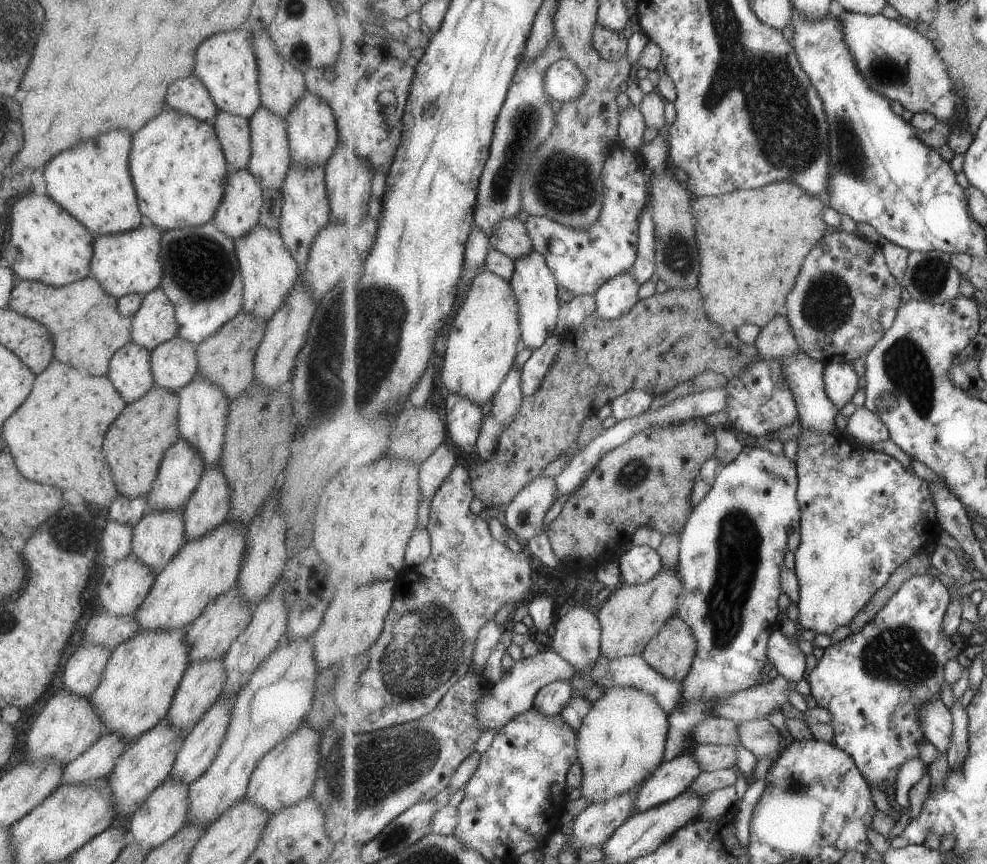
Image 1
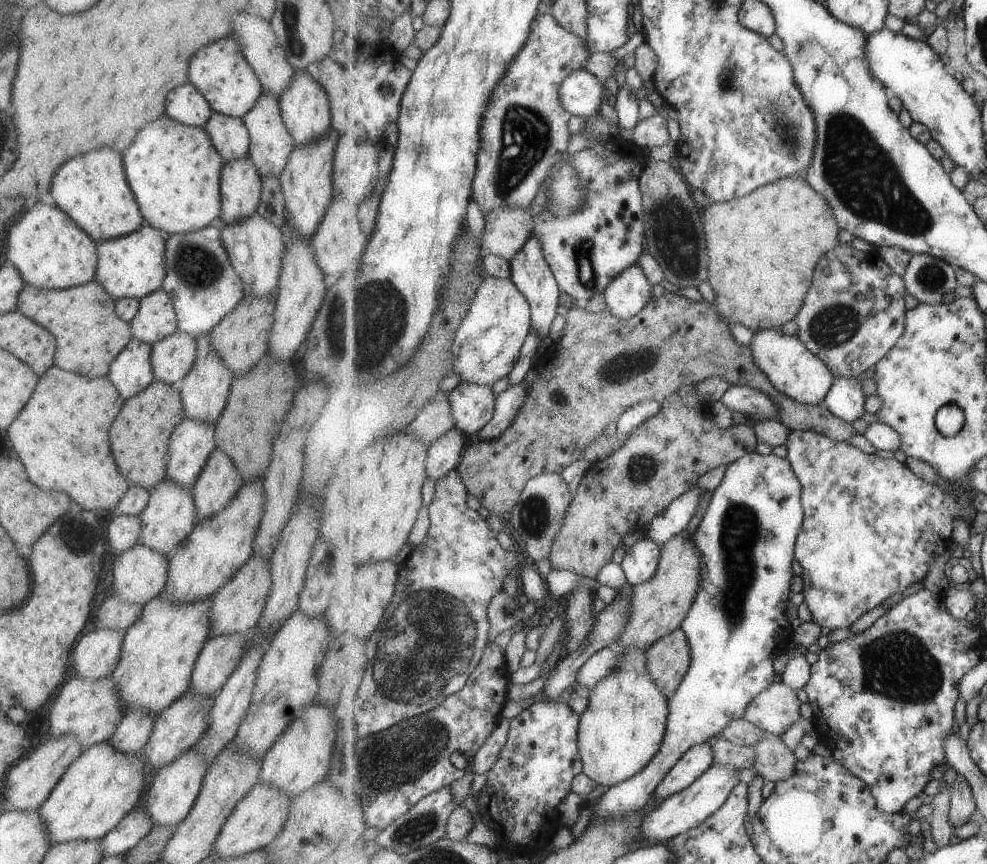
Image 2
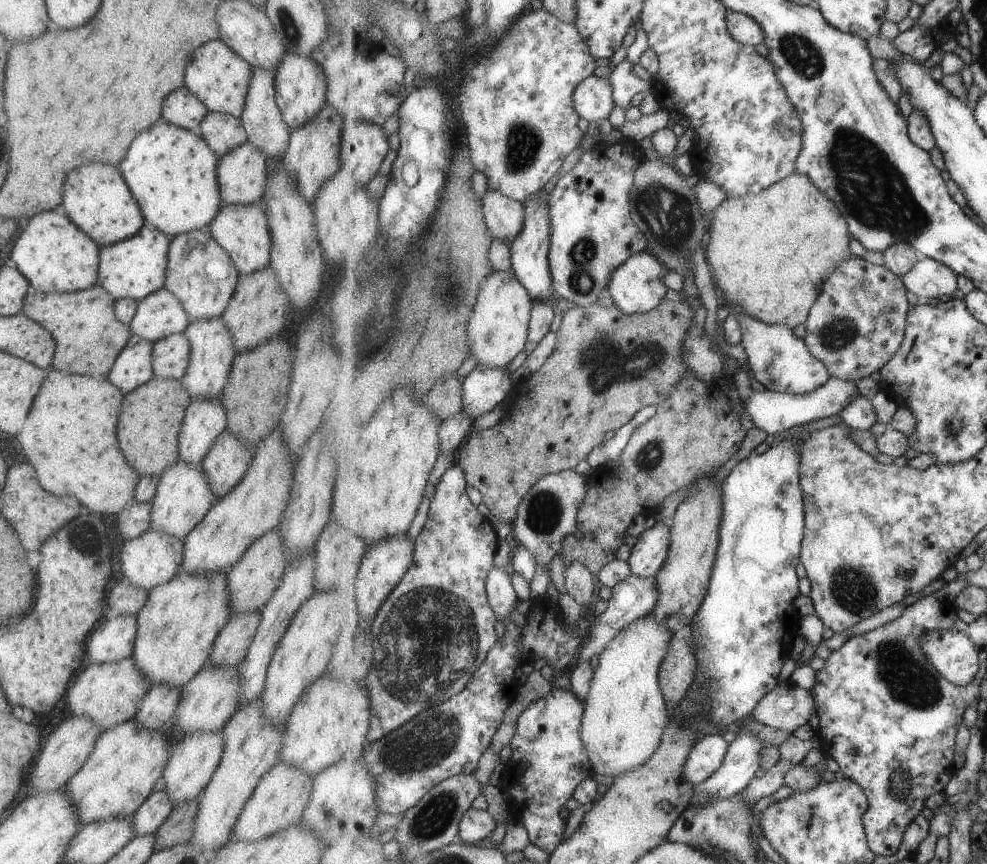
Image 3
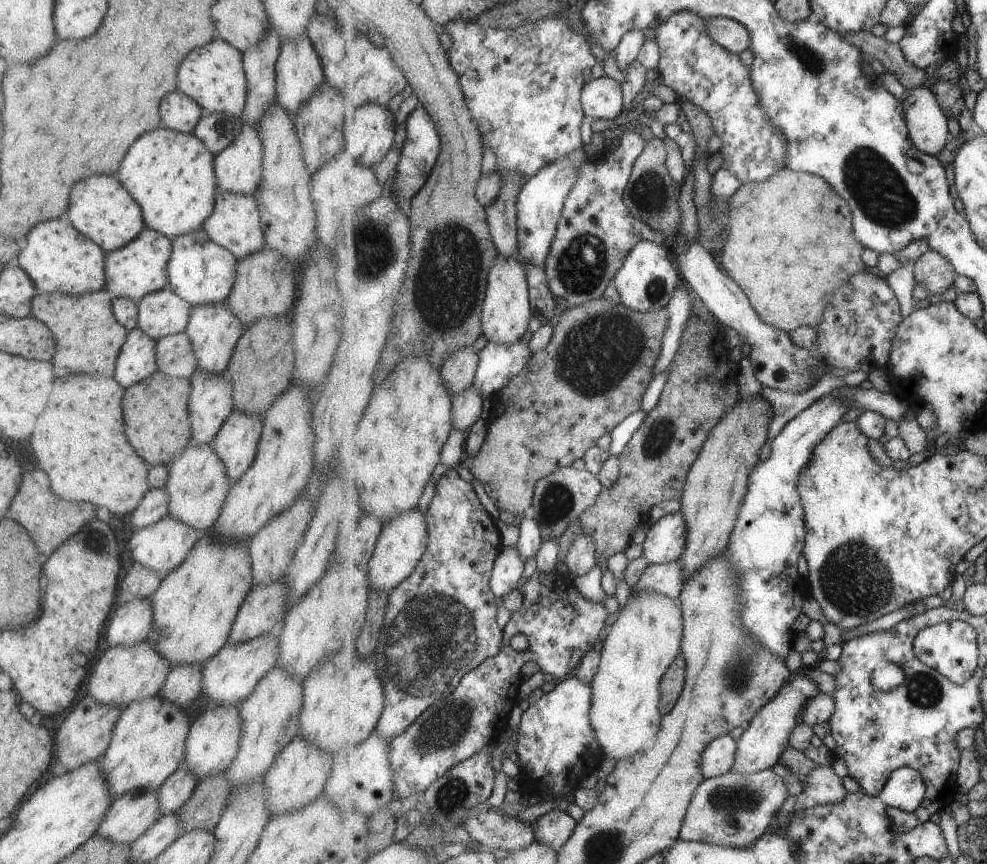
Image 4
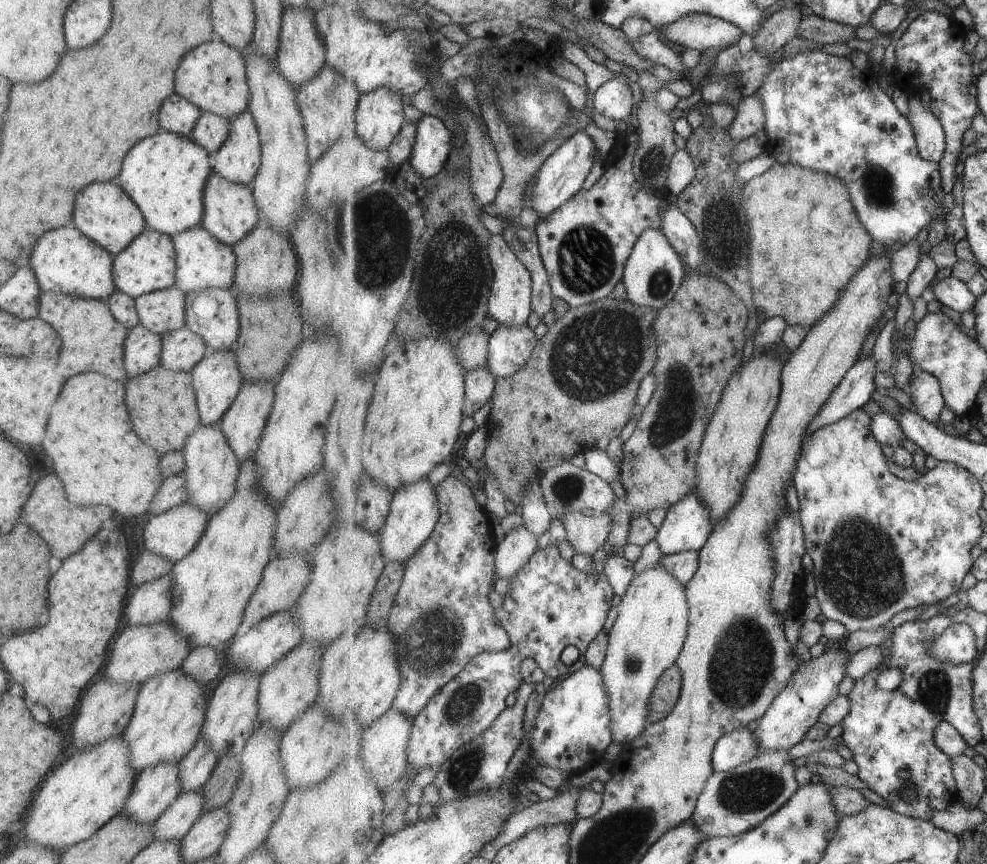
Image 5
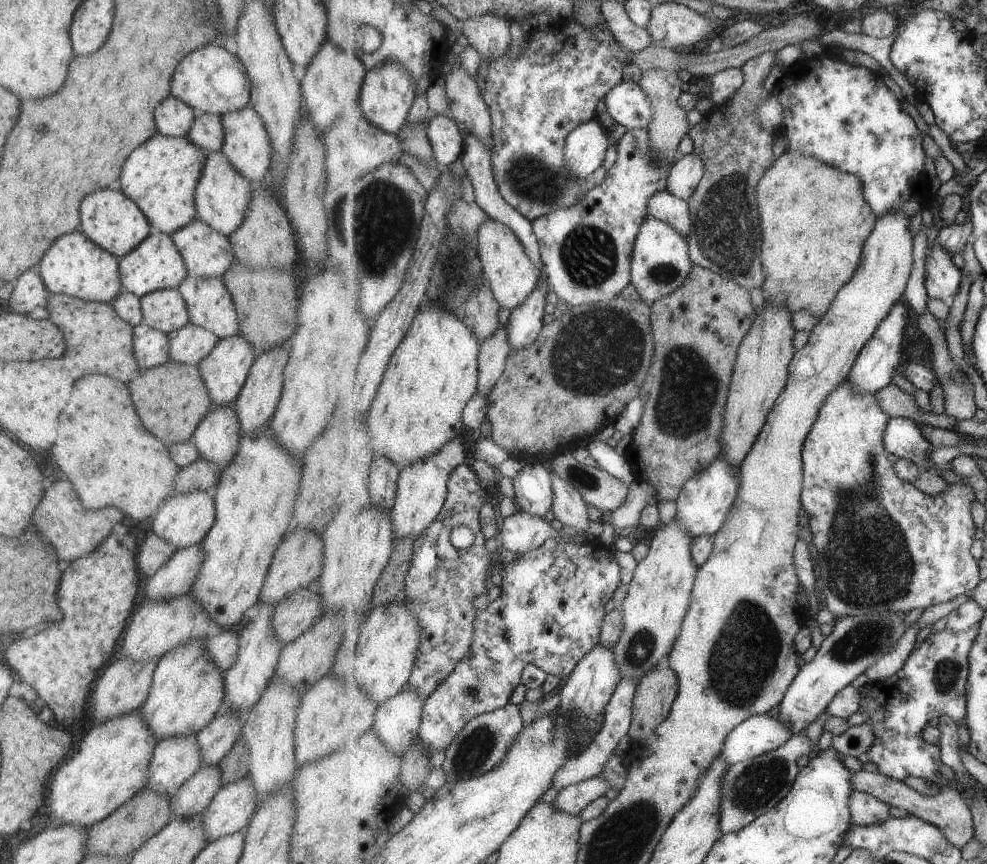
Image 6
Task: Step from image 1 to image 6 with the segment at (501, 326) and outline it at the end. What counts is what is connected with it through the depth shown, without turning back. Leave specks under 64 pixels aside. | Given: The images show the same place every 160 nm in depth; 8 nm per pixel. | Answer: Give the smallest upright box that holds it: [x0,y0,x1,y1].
[477,217,540,310]

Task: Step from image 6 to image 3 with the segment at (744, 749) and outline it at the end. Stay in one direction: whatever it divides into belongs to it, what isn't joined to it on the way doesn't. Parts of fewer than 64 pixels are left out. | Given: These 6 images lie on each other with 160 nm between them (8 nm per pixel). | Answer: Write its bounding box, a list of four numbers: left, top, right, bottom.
[683,734,730,785]

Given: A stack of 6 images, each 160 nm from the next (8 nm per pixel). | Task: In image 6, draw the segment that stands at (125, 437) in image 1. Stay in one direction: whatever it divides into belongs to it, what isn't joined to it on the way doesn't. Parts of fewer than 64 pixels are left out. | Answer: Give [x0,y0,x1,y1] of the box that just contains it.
[127,360,212,446]

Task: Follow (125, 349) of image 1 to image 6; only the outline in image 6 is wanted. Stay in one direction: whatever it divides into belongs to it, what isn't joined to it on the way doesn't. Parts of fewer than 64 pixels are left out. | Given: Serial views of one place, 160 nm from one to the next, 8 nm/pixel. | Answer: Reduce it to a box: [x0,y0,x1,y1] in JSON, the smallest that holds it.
[132,324,170,368]

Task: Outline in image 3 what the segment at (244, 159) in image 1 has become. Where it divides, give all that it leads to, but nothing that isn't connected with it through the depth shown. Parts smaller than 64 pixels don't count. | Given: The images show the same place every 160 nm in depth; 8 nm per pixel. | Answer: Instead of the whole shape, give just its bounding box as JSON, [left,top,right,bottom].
[199,111,246,158]

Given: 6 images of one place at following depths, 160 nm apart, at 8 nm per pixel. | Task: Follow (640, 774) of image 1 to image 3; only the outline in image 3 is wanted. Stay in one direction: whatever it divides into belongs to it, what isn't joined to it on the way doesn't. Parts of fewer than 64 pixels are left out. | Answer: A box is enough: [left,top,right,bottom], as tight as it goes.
[582,615,674,778]

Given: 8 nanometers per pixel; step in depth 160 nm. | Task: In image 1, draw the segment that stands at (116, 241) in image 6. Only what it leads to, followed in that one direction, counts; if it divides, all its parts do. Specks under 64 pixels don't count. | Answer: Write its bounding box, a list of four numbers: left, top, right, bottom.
[41,130,145,236]

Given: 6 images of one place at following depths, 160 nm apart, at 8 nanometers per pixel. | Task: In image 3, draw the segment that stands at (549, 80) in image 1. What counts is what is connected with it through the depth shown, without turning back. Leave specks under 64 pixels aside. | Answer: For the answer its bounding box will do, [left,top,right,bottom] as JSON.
[573,76,615,122]

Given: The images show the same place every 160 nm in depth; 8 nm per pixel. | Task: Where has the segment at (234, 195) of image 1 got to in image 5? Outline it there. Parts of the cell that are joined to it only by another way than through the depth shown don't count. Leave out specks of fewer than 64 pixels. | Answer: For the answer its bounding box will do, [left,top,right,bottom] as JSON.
[211,110,260,185]

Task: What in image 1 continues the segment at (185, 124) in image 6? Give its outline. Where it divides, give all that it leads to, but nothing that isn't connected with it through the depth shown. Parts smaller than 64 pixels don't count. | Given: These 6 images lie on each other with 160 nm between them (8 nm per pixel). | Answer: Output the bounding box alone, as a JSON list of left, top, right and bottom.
[165,75,218,121]

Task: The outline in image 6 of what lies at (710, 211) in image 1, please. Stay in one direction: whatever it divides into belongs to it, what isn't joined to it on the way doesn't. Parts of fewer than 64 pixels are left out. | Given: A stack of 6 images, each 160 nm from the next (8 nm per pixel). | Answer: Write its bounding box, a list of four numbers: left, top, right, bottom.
[756,151,878,318]

